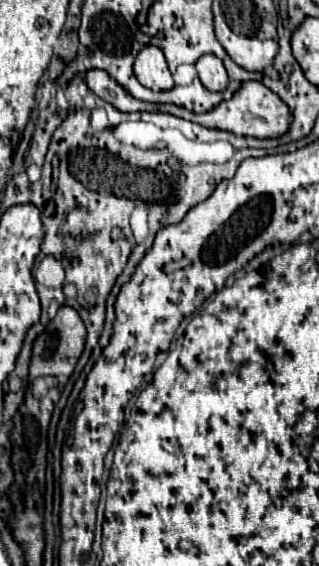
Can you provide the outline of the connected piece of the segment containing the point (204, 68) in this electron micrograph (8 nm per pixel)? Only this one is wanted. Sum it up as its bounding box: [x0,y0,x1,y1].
[195,55,227,91]

